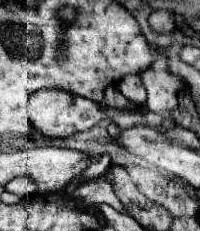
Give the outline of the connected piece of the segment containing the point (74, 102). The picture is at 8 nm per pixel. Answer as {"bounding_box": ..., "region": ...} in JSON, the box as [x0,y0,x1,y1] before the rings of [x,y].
{"bounding_box":[28,88,110,138],"region":[[[42,88],[34,92],[28,102],[30,122],[34,124],[34,128],[42,130],[50,138],[68,138],[76,132],[88,130],[94,124],[98,124],[102,118],[108,118],[108,110],[110,108],[100,108],[96,102],[84,96],[76,96],[68,90],[58,90],[58,88]]]}

